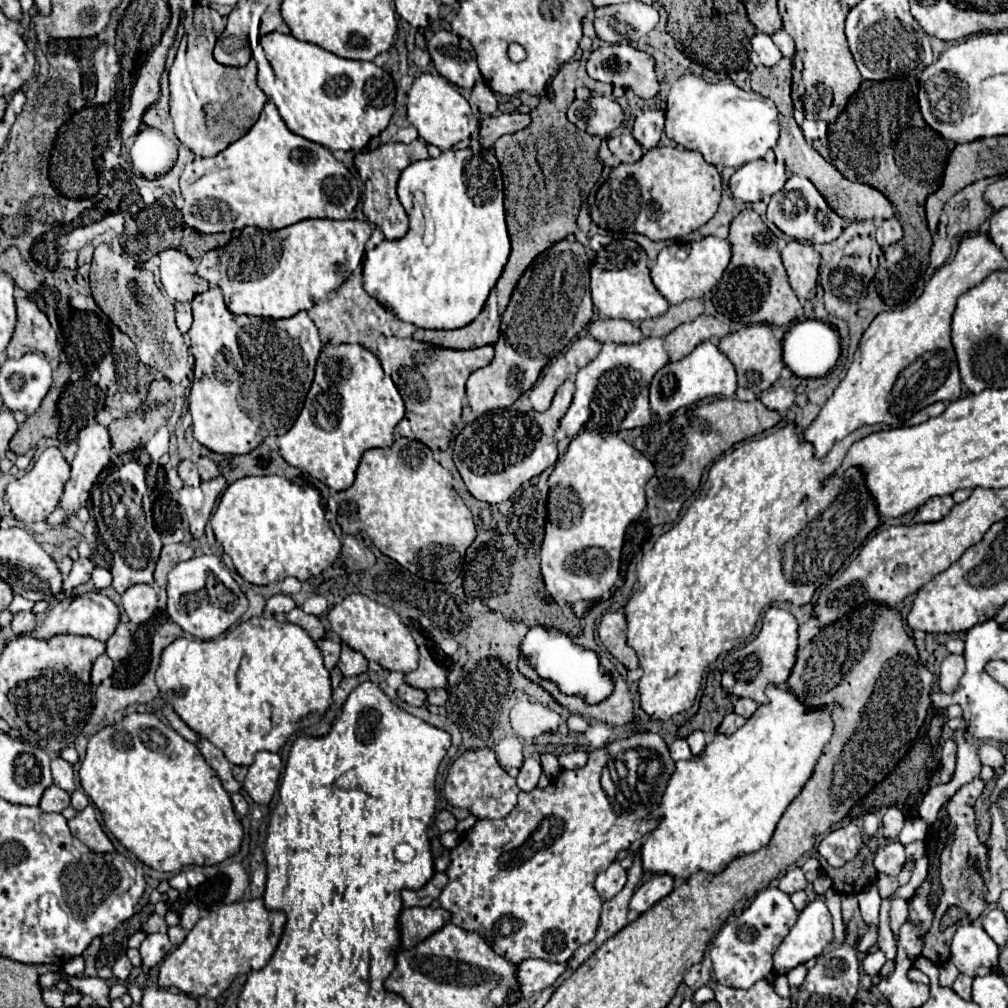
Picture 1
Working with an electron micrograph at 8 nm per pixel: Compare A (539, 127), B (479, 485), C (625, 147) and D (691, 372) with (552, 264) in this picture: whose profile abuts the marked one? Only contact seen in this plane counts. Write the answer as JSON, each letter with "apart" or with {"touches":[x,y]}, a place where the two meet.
{"A":{"touches":[519,280]},"B":{"touches":[492,410]},"C":"apart","D":"apart"}

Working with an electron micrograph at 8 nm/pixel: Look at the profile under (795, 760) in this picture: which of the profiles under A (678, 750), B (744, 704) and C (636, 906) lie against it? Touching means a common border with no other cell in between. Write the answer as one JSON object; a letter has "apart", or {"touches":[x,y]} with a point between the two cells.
{"A":{"touches":[684,759]},"B":{"touches":[754,713]},"C":{"touches":[668,876]}}

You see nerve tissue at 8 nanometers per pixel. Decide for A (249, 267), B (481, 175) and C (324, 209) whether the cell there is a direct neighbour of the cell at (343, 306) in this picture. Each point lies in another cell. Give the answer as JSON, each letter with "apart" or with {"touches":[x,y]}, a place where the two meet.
{"A":{"touches":[335,288]},"B":{"touches":[383,304]},"C":"apart"}

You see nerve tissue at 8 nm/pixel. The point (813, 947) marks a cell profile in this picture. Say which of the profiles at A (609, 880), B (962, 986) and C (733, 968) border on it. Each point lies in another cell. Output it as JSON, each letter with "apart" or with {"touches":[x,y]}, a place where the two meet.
{"A":"apart","B":"apart","C":{"touches":[780,943]}}

